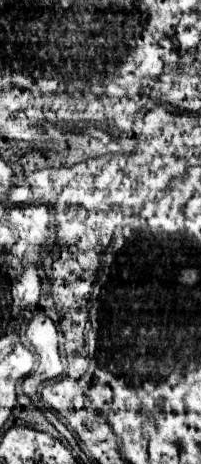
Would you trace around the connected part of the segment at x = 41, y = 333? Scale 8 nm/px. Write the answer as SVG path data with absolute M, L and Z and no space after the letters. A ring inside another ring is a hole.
M37 313L27 327L27 339L35 347L37 355L41 355L41 371L49 377L59 377L63 373L63 363L59 357L59 333L55 323L45 315ZM45 361L51 361L53 367L45 367Z

